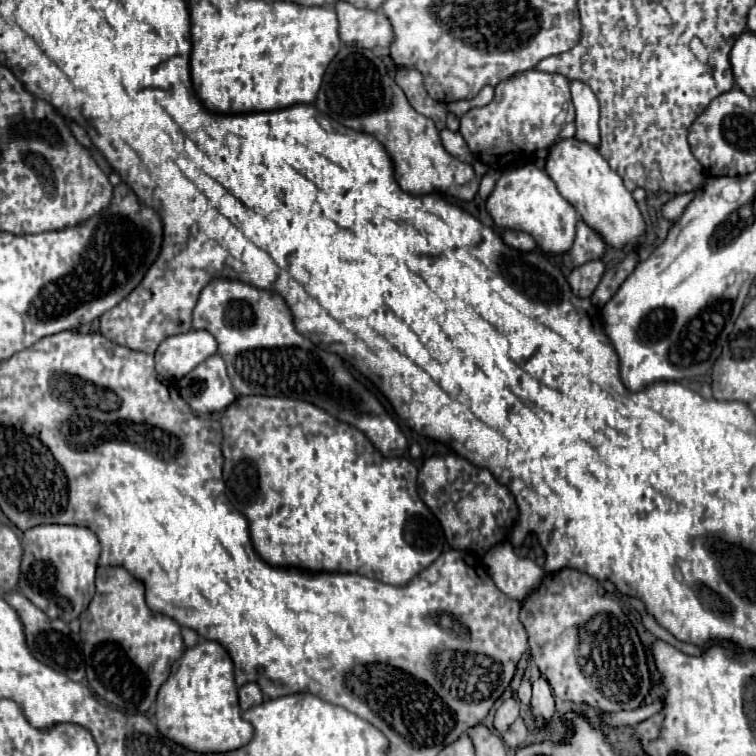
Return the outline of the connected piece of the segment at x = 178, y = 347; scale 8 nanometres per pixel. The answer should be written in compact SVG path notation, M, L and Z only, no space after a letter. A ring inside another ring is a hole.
M189 330L185 334L169 336L157 348L157 372L163 378L179 380L213 354L217 354L217 340L207 330Z

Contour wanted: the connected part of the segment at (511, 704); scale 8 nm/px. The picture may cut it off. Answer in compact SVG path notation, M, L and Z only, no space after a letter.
M513 698L505 700L505 702L497 708L497 712L495 712L495 730L497 730L499 734L505 734L507 728L509 728L517 718L519 718L519 704L517 704Z

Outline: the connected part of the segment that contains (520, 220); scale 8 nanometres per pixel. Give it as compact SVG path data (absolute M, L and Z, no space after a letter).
M527 164L517 170L505 172L497 180L491 196L487 198L485 208L491 214L495 226L531 234L537 246L547 254L561 254L573 244L577 212L559 194L551 176L545 170L539 170L535 164Z

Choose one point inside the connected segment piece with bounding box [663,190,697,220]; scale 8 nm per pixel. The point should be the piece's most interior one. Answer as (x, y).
(673, 208)

